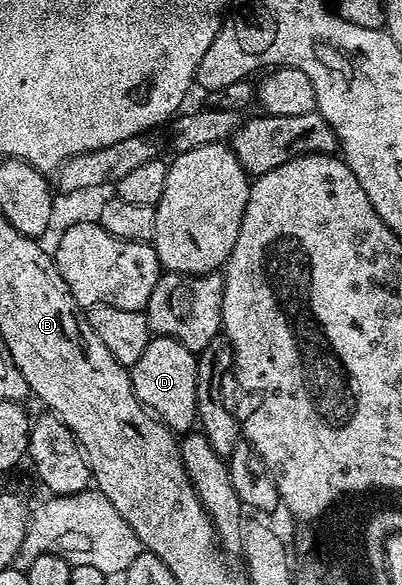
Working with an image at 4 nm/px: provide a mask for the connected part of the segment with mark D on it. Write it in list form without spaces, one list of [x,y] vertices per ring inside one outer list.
[[[154,336],[148,342],[144,354],[129,365],[130,381],[138,401],[150,409],[163,424],[168,425],[175,434],[185,434],[195,427],[198,411],[196,410],[196,374],[198,358],[188,346],[180,346],[167,336]]]

